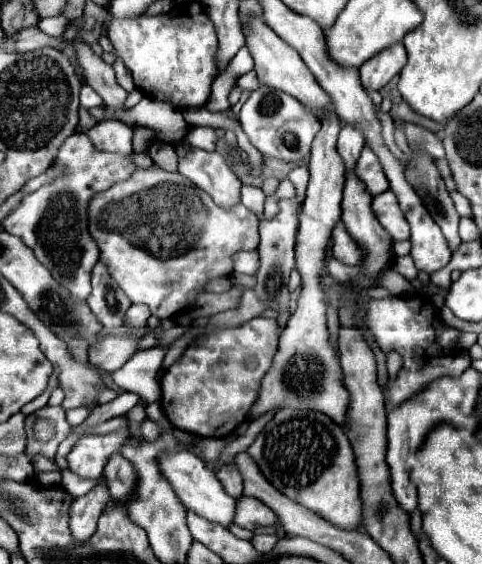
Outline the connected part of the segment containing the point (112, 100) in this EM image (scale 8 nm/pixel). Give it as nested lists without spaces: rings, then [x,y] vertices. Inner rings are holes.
[[[73,40],[71,44],[75,48],[77,62],[79,62],[81,70],[83,70],[85,84],[89,84],[103,98],[105,106],[111,106],[111,108],[121,110],[123,108],[123,100],[127,98],[127,92],[117,84],[113,68],[107,62],[103,62],[91,50],[91,46],[87,46],[85,42]]]

